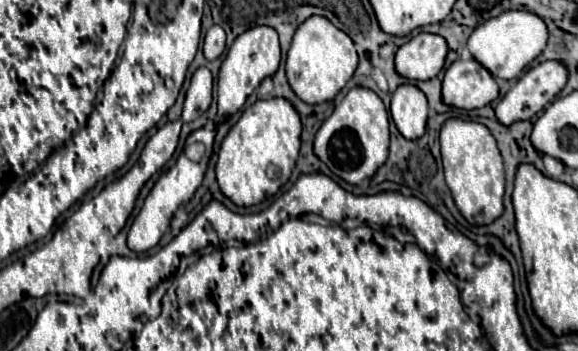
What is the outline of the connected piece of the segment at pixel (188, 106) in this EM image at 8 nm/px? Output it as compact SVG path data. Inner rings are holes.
M199 67L193 73L191 85L187 89L181 121L193 121L193 119L197 119L199 115L203 115L209 109L209 105L211 105L211 89L213 89L211 71L207 67Z

